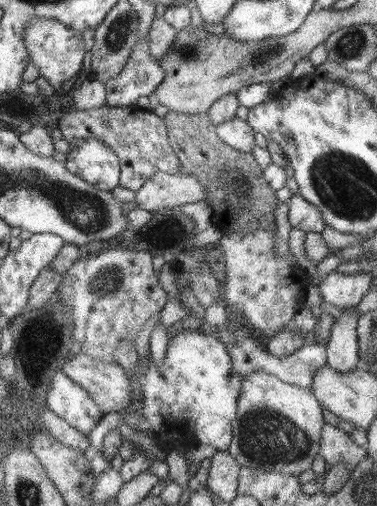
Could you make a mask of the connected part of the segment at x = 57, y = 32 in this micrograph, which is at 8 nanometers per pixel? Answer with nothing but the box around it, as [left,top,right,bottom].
[23,19,84,88]

